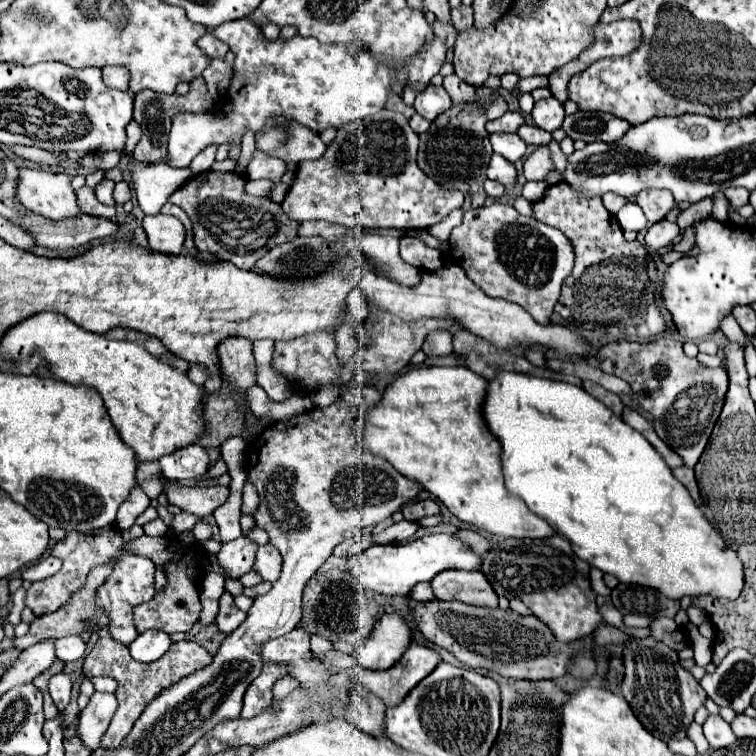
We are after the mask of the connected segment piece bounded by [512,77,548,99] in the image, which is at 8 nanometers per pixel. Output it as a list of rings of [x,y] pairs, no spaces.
[[[526,77],[526,79],[520,79],[520,83],[512,89],[512,95],[518,99],[522,93],[530,93],[538,87],[548,87],[548,77]]]

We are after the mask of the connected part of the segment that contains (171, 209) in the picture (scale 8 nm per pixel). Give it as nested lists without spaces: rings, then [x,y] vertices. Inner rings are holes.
[[[166,203],[164,207],[162,207],[162,213],[166,213],[166,215],[174,215],[174,217],[178,217],[182,223],[184,223],[184,227],[186,227],[186,231],[188,233],[192,233],[192,223],[190,223],[190,219],[188,219],[188,215],[180,209],[180,207],[176,207],[176,205],[172,205],[172,203]]]

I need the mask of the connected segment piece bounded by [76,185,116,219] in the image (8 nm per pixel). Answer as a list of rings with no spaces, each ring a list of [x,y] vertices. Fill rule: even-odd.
[[[84,185],[82,189],[76,191],[76,201],[78,201],[80,213],[86,213],[86,215],[108,215],[108,219],[112,219],[116,215],[116,209],[108,207],[108,205],[102,205],[96,199],[94,189],[88,187],[88,185]]]

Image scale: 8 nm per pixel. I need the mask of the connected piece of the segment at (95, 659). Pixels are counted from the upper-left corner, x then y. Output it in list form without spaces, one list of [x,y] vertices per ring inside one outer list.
[[[102,629],[98,633],[98,641],[92,647],[92,651],[86,655],[84,659],[84,673],[86,675],[104,675],[104,677],[112,677],[118,683],[118,689],[114,691],[116,699],[118,699],[118,711],[114,713],[110,727],[104,735],[104,739],[100,741],[100,747],[108,749],[108,747],[118,747],[122,743],[122,739],[130,733],[134,721],[138,719],[138,715],[144,711],[144,707],[168,685],[174,685],[176,681],[180,681],[182,677],[188,677],[190,673],[206,667],[212,661],[212,655],[198,643],[194,641],[176,641],[170,645],[170,649],[156,661],[152,663],[138,663],[130,657],[130,651],[126,645],[116,643],[108,629]]]

